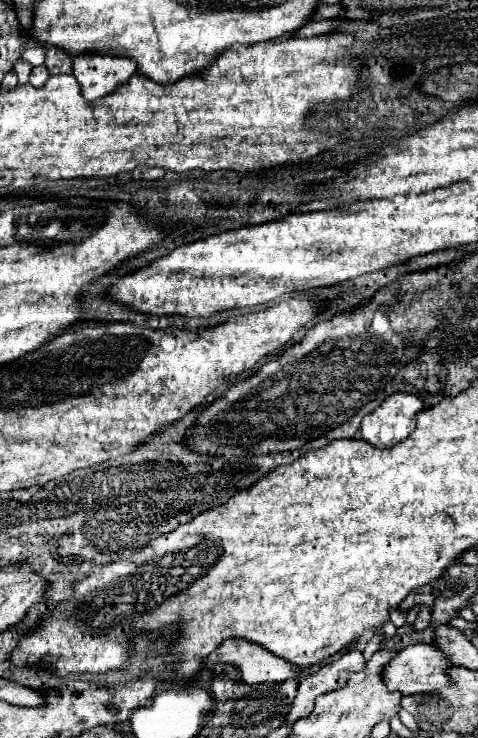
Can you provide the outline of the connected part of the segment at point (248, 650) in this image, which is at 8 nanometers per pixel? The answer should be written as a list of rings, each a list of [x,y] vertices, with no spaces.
[[[224,640],[212,654],[212,662],[230,662],[236,668],[250,666],[250,684],[262,684],[262,682],[286,682],[286,680],[298,680],[308,674],[316,674],[324,664],[330,664],[336,660],[336,656],[324,660],[318,666],[310,666],[308,670],[300,670],[294,664],[290,664],[284,658],[278,658],[264,650],[258,644],[252,644],[248,640]]]

